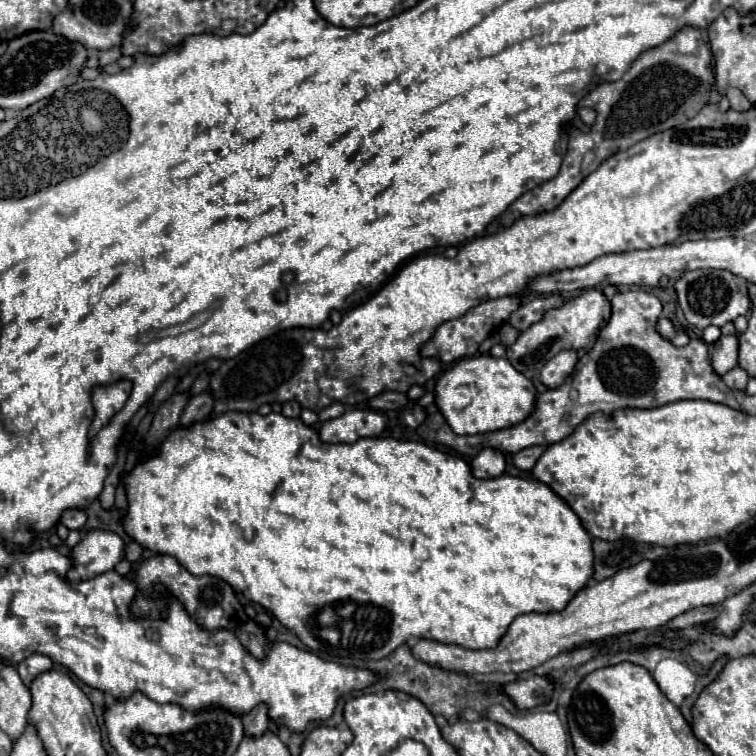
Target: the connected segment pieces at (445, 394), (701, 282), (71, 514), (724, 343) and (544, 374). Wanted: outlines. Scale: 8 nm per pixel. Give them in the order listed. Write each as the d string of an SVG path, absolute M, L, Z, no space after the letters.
M480 354L472 358L460 358L448 370L442 372L442 376L436 382L434 402L442 412L442 416L446 418L452 432L458 436L468 436L468 434L494 432L498 428L508 428L510 424L518 424L518 420L522 420L522 416L526 416L526 412L530 412L530 408L534 406L534 394L536 390L532 382L524 374L520 374L510 364L508 358L494 358L490 354Z
M726 270L684 272L682 278L674 284L674 288L676 288L678 302L680 302L680 308L686 316L686 320L700 330L704 330L710 324L722 328L726 322L732 322L738 316L744 316L750 308L748 282Z
M66 510L66 512L62 512L62 518L60 518L60 522L68 530L80 530L80 528L84 528L86 520L88 520L88 516L86 516L84 510Z
M720 336L714 344L712 352L712 368L716 376L724 376L738 364L738 338L736 336Z
M574 350L560 352L558 356L554 356L554 360L550 360L542 368L540 380L548 388L558 388L558 384L562 384L562 380L566 380L566 376L570 376L570 372L574 370L576 362L578 362L578 354Z

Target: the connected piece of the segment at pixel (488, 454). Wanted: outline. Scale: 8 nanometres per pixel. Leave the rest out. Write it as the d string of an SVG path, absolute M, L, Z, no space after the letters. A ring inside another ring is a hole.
M482 448L478 456L470 462L472 474L476 478L494 478L504 472L504 454L498 452L496 448Z

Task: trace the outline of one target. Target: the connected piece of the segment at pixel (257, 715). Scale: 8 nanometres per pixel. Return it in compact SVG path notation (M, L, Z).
M260 704L258 708L254 708L250 714L246 714L242 718L242 724L244 724L244 736L252 736L252 738L262 736L268 730L268 724L270 724L266 706Z

